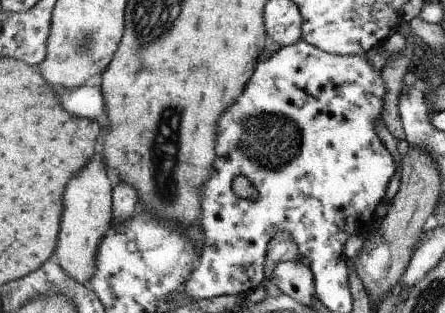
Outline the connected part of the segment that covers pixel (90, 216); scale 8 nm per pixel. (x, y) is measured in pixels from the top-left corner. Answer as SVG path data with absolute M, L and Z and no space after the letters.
M95 156L93 160L89 160L89 164L85 164L85 172L81 172L81 176L77 176L73 184L69 184L69 192L65 192L65 224L60 234L61 244L57 250L57 257L60 265L69 273L72 280L83 285L88 285L96 275L98 251L107 236L109 222L111 222L111 188L113 186L107 176L107 168L107 161L101 156Z

